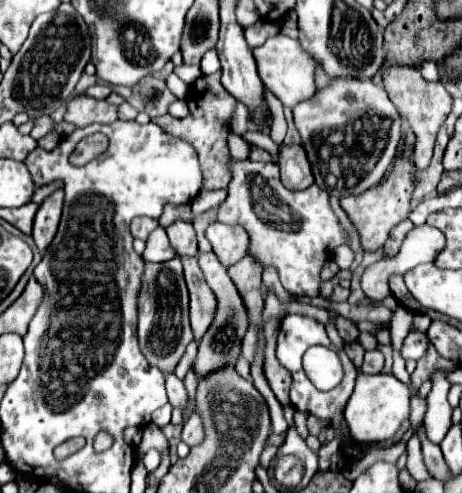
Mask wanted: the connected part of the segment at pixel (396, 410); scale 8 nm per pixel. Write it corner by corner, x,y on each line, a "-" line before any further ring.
358,373
354,393
350,395
344,409
350,435
358,443
382,441
392,437
408,413
410,413
410,387
398,381
394,375
382,375
382,373
380,375

